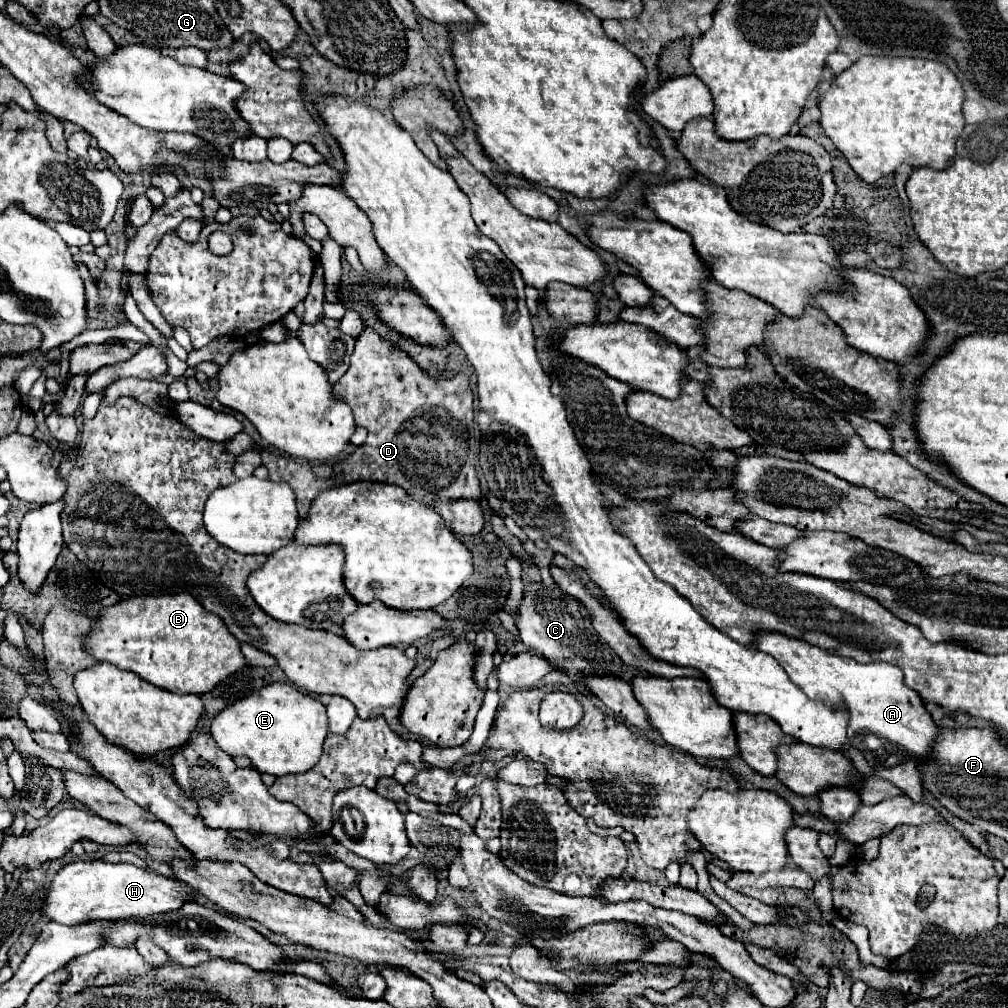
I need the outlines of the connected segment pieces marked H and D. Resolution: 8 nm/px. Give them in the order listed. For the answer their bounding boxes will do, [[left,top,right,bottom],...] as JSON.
[[44,860,196,926],[324,328,480,504]]

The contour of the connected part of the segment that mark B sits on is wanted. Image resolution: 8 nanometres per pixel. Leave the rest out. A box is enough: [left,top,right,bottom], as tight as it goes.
[86,592,244,694]

